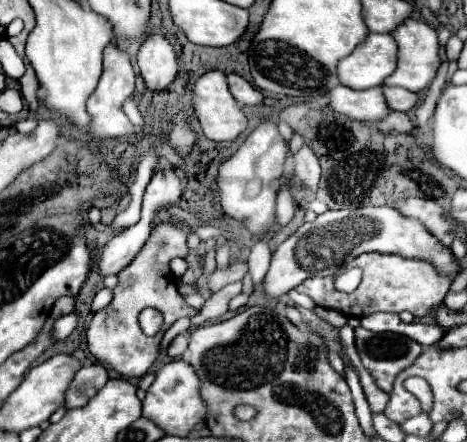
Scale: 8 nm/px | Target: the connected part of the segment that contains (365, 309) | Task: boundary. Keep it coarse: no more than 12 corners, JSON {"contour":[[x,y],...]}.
{"contour":[[367,252],[351,294],[333,278],[297,286],[347,318],[433,312],[451,278],[425,260]]}

